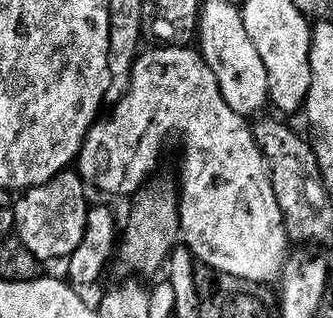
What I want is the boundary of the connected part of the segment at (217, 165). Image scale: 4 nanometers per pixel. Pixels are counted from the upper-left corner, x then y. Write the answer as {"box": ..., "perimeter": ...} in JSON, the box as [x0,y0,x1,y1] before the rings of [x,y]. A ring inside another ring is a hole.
{"box":[75,44,291,284],"perimeter":[[[165,44],[136,59],[129,91],[110,109],[113,111],[109,115],[106,113],[94,122],[77,155],[75,170],[93,190],[132,196],[158,173],[157,165],[161,162],[165,141],[174,130],[185,145],[185,163],[181,166],[182,178],[179,178],[184,245],[202,267],[230,274],[245,284],[276,283],[291,253],[291,231],[285,225],[285,217],[275,196],[269,163],[255,140],[250,123],[245,123],[248,121],[223,100],[215,72],[211,72],[196,49],[184,50],[183,47],[181,44]]]}

